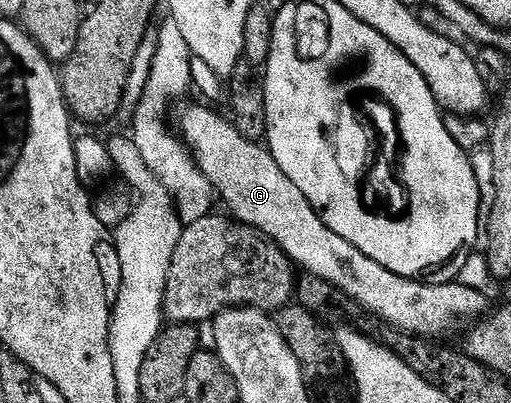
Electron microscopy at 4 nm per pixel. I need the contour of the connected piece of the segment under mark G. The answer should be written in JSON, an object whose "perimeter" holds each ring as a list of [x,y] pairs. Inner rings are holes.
{"perimeter":[[[192,104],[181,114],[178,132],[188,151],[196,159],[196,165],[210,182],[219,203],[221,200],[235,219],[241,224],[257,228],[263,236],[268,237],[273,244],[278,245],[286,253],[293,265],[300,267],[301,264],[307,275],[317,276],[330,286],[334,286],[343,296],[347,296],[353,304],[370,313],[371,316],[377,316],[385,324],[391,324],[393,328],[399,328],[401,332],[408,332],[412,336],[444,338],[444,335],[451,330],[452,324],[460,324],[463,320],[475,321],[489,311],[487,298],[478,289],[471,288],[468,284],[460,284],[461,282],[437,284],[407,280],[378,266],[378,262],[366,258],[366,254],[350,246],[346,238],[338,238],[338,234],[334,234],[334,230],[327,228],[319,214],[312,209],[306,194],[302,194],[302,190],[298,190],[298,186],[286,177],[267,147],[260,145],[257,141],[242,138],[242,134],[238,134],[231,119],[224,117],[223,120],[218,113],[211,112],[200,104]]]}

